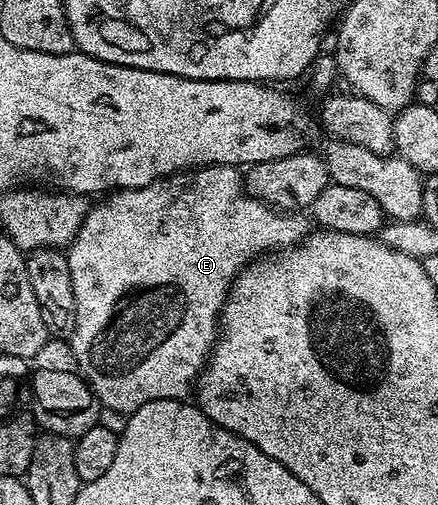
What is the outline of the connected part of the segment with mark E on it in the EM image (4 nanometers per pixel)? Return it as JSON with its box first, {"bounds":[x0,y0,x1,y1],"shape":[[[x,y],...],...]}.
{"bounds":[67,165,310,413],"shape":[[[211,165],[210,167],[190,169],[176,175],[167,175],[164,179],[157,179],[146,187],[118,189],[106,194],[97,202],[90,206],[75,241],[67,248],[71,285],[75,289],[75,305],[77,306],[77,324],[71,340],[73,356],[77,358],[77,366],[81,374],[85,376],[85,382],[92,387],[101,407],[132,413],[151,401],[188,400],[194,394],[197,381],[200,379],[202,371],[205,370],[205,364],[213,354],[213,344],[219,338],[219,316],[222,309],[225,308],[225,299],[229,295],[229,290],[233,288],[234,279],[250,263],[260,260],[270,253],[276,253],[300,243],[310,234],[310,220],[306,216],[306,220],[301,216],[304,214],[278,211],[276,207],[266,205],[262,199],[251,197],[245,191],[242,172],[231,165]]]}

